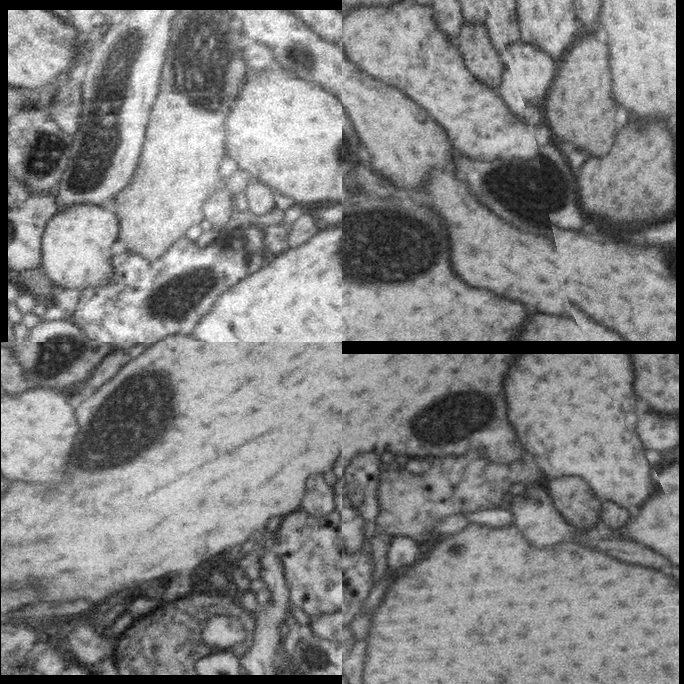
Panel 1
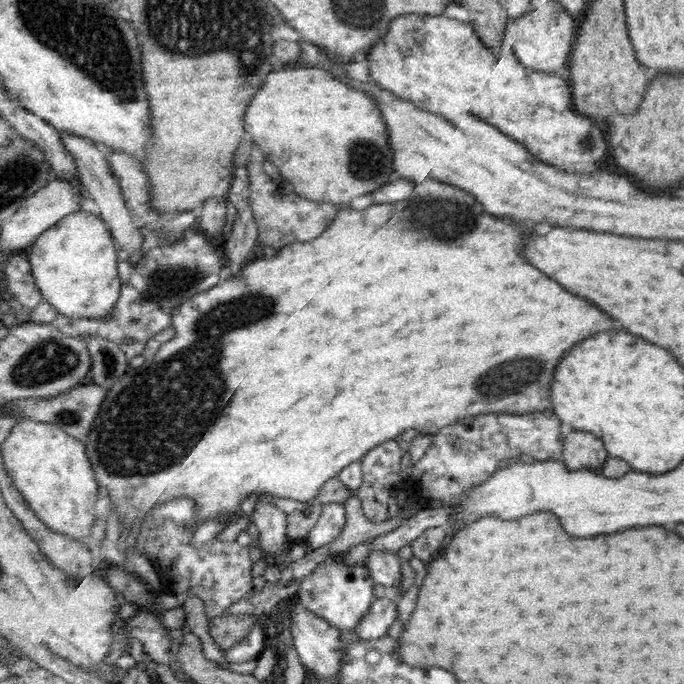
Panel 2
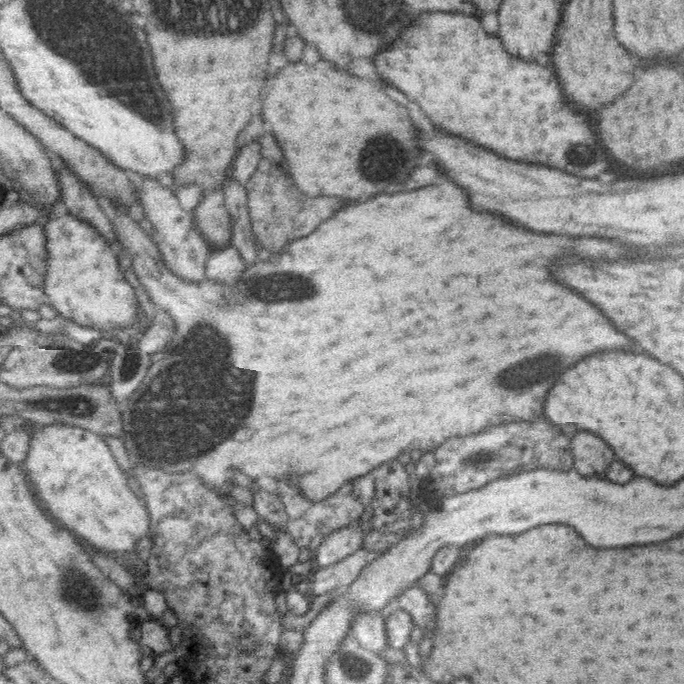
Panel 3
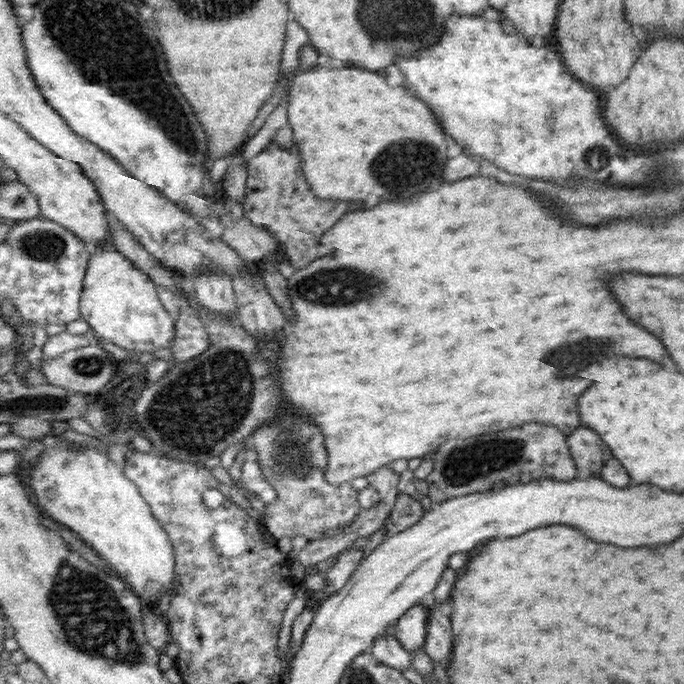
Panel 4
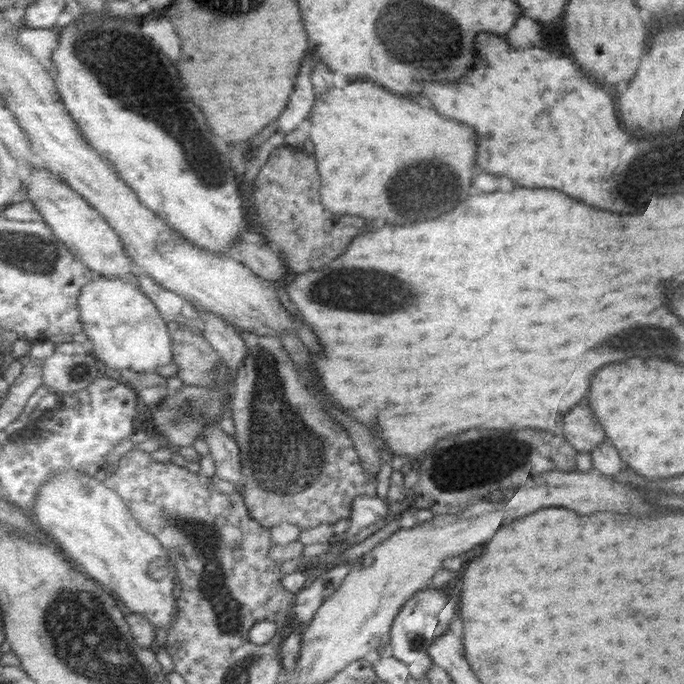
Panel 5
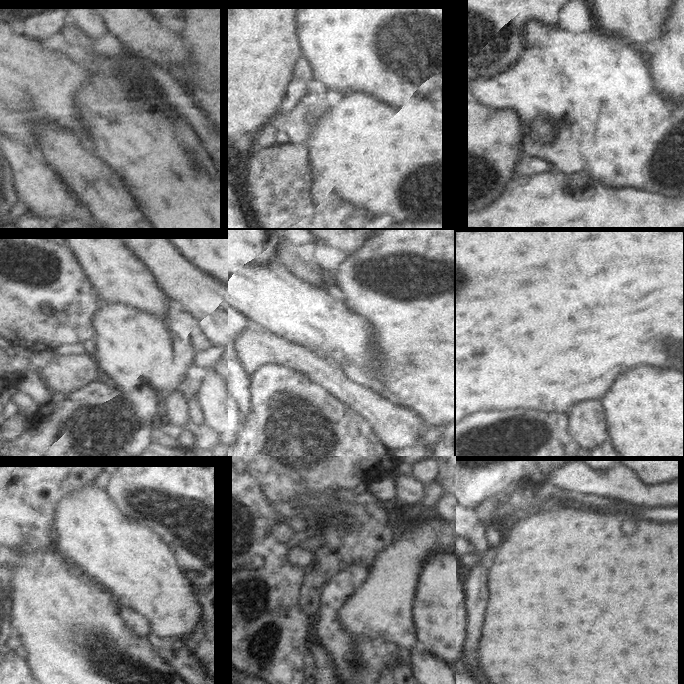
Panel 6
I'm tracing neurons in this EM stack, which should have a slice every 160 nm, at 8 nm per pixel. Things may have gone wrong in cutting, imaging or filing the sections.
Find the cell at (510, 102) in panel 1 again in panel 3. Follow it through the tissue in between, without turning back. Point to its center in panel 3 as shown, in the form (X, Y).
(528, 19)

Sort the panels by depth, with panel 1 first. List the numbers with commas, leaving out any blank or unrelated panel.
1, 2, 3, 4, 5, 6

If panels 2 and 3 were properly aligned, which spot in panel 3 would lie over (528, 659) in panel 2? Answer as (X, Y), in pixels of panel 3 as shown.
(534, 668)

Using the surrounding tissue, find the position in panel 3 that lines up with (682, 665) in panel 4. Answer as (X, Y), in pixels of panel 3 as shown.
(683, 662)

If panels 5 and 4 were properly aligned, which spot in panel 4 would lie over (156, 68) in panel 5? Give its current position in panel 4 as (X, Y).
(151, 54)

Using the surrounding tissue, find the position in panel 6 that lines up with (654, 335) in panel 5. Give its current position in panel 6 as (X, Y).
(656, 341)

